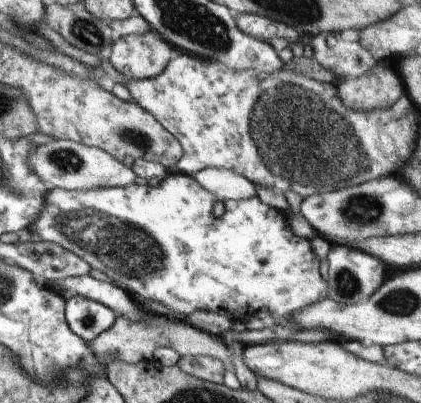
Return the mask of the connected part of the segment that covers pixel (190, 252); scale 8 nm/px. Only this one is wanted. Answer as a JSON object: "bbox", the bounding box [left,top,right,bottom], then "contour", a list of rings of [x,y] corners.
{"bbox":[30,171,328,331],"contour":[[[174,171],[162,177],[159,183],[155,186],[130,184],[124,187],[108,187],[108,189],[90,189],[90,191],[72,191],[63,190],[60,188],[49,188],[48,193],[44,195],[44,207],[38,213],[36,221],[32,223],[30,231],[33,233],[34,238],[41,241],[54,242],[61,245],[64,249],[71,251],[74,255],[83,259],[90,267],[98,269],[106,275],[113,284],[118,282],[126,285],[127,293],[131,298],[141,297],[146,300],[151,300],[159,303],[161,306],[168,308],[171,311],[172,318],[183,320],[186,315],[194,312],[195,310],[202,310],[212,312],[215,314],[227,317],[231,322],[242,322],[243,324],[248,321],[251,315],[256,311],[266,308],[269,312],[266,324],[280,325],[290,331],[295,331],[296,327],[292,325],[290,317],[292,313],[296,313],[298,309],[306,309],[308,305],[314,305],[317,301],[322,301],[328,295],[327,281],[322,266],[318,257],[312,251],[311,243],[292,234],[287,227],[287,218],[282,210],[272,209],[272,206],[266,205],[264,202],[254,197],[248,199],[226,199],[223,203],[225,212],[220,217],[212,215],[212,207],[216,203],[217,197],[214,193],[202,189],[196,183],[194,177],[190,174],[182,174]]]}

